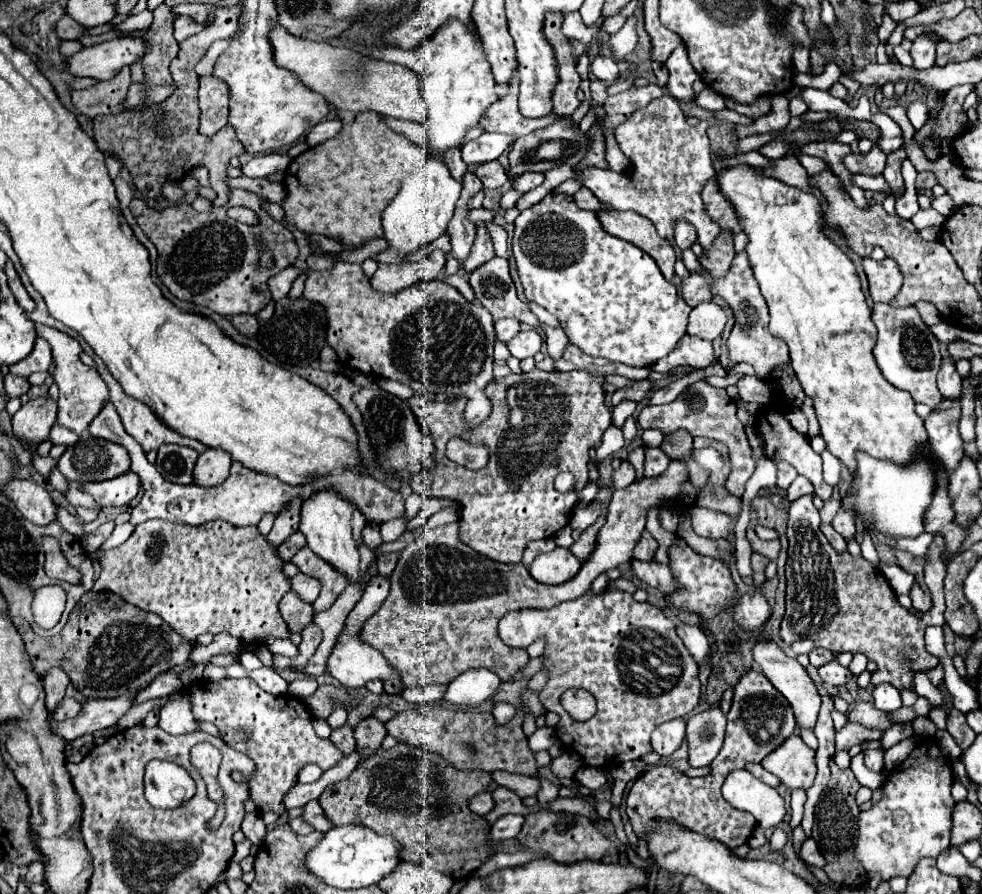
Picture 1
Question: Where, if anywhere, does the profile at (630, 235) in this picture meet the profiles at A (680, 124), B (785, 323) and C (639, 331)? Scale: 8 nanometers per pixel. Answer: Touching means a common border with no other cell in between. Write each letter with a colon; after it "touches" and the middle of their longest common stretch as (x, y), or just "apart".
A: touches (648, 219)
B: apart
C: touches (634, 245)

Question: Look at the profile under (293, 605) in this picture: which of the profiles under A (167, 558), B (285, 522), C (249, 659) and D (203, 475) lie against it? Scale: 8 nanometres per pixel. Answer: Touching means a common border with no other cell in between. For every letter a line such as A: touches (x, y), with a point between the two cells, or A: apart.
A: touches (281, 615)
B: apart
C: apart
D: apart

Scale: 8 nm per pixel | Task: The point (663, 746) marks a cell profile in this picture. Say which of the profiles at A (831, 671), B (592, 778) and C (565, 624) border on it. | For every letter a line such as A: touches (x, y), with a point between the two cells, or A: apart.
A: apart
B: apart
C: touches (657, 727)

